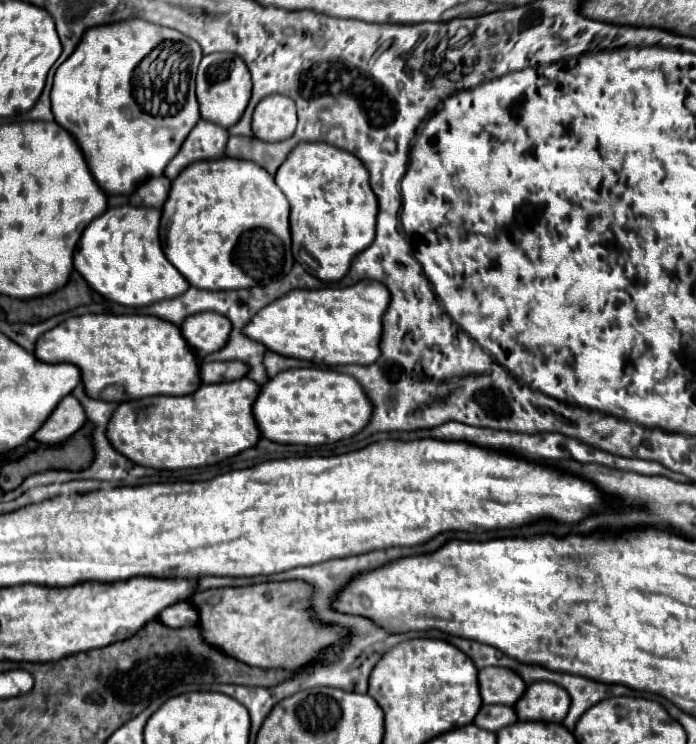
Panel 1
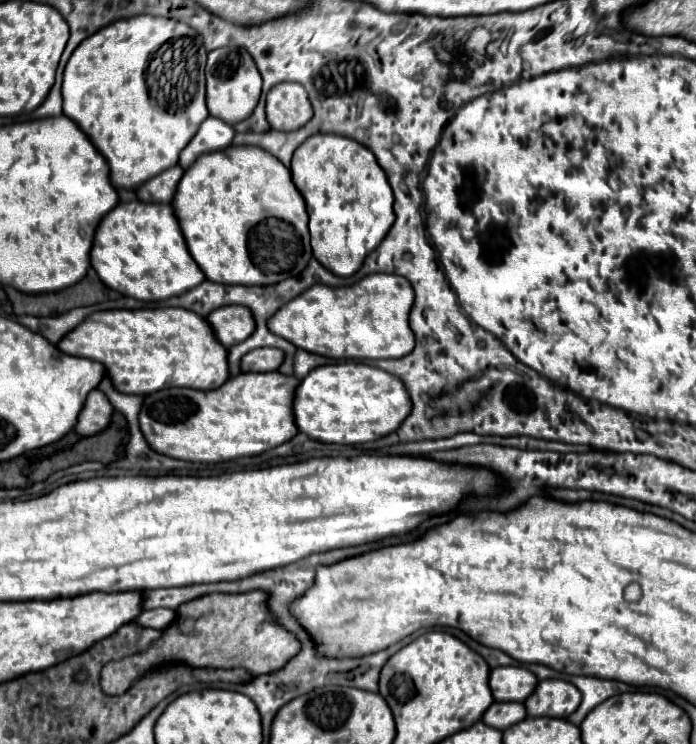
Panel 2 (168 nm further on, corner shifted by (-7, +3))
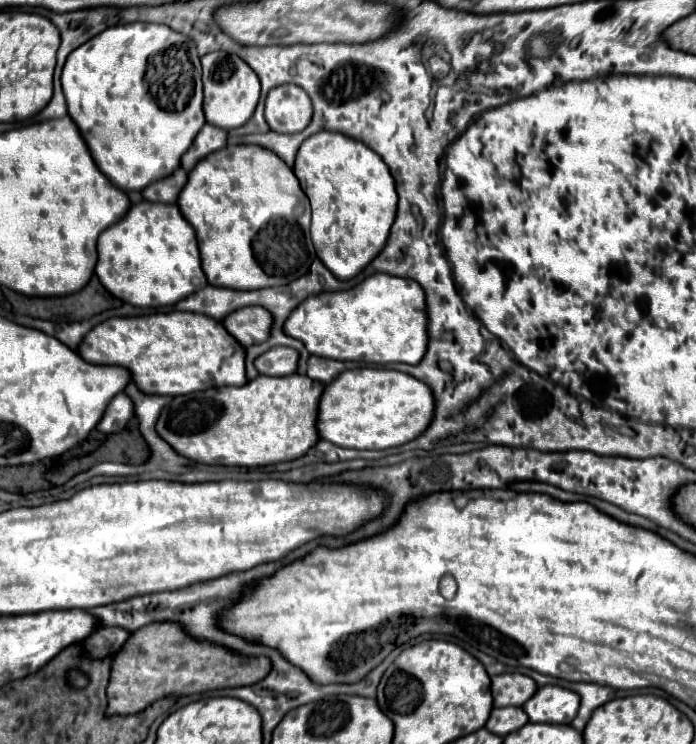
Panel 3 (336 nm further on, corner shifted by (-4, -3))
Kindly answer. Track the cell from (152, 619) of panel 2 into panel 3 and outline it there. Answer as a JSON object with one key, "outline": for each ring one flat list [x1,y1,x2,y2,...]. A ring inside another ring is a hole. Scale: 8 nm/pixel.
{"outline":[[105,626,85,640,85,648,91,656,103,658,115,654,127,642,127,636,131,636,131,632,121,626]]}

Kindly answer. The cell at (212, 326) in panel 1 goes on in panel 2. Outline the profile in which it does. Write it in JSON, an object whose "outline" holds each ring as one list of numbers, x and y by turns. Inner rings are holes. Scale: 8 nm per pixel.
{"outline":[[238,304,222,306,222,308,214,310,208,316,208,322,212,324,218,340,226,348,244,342,256,330,256,320,254,320,250,308,238,306]]}

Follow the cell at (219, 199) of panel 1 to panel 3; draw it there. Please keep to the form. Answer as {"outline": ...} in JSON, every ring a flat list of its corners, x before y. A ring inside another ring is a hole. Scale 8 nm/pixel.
{"outline":[[225,146,219,152,205,156,189,172,189,180,183,186,177,204,185,220,195,230,201,252,201,268,209,284,239,290,287,286,289,282,305,276,315,260,315,250,309,238,309,200,293,170,263,146]]}

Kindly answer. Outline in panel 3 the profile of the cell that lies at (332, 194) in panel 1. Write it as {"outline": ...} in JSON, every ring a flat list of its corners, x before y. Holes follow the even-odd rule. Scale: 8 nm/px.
{"outline":[[321,132,301,144,293,172,311,202,311,240,317,258,339,280,357,276,381,252,395,220,397,192,387,164,359,140]]}

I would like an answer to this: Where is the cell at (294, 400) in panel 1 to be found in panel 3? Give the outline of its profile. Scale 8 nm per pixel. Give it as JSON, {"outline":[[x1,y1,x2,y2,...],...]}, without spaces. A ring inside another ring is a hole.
{"outline":[[353,368,325,386,315,428,321,440,341,448,385,450,419,436,433,418,433,406,431,390,409,374,385,368]]}

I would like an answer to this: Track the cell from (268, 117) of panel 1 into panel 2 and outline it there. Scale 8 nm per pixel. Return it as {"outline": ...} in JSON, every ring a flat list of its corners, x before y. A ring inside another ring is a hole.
{"outline":[[280,82,266,96,266,116,274,130,298,130,312,118,306,88,296,82]]}

